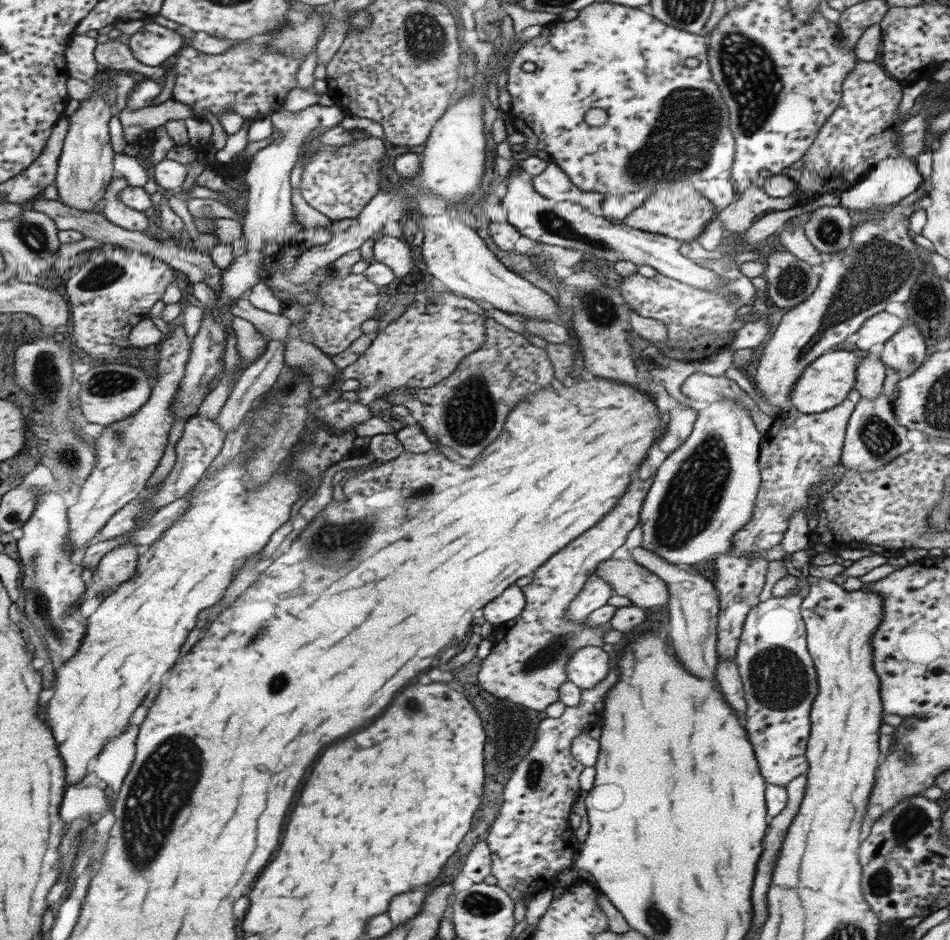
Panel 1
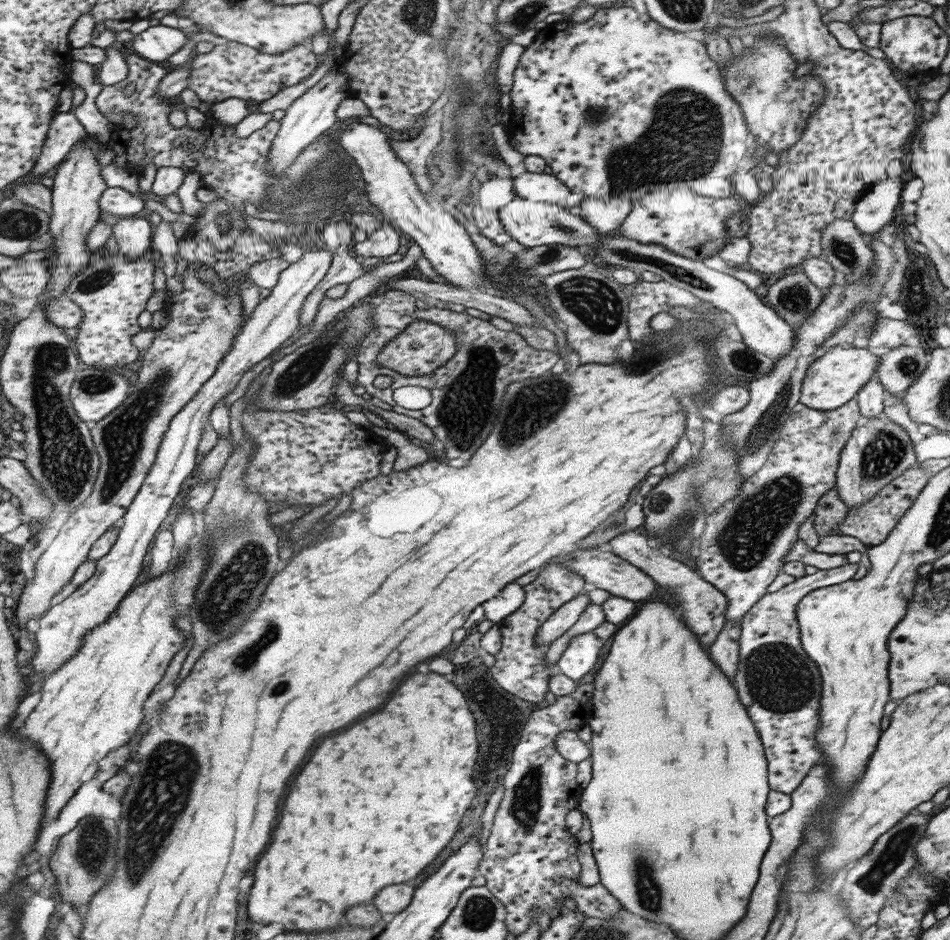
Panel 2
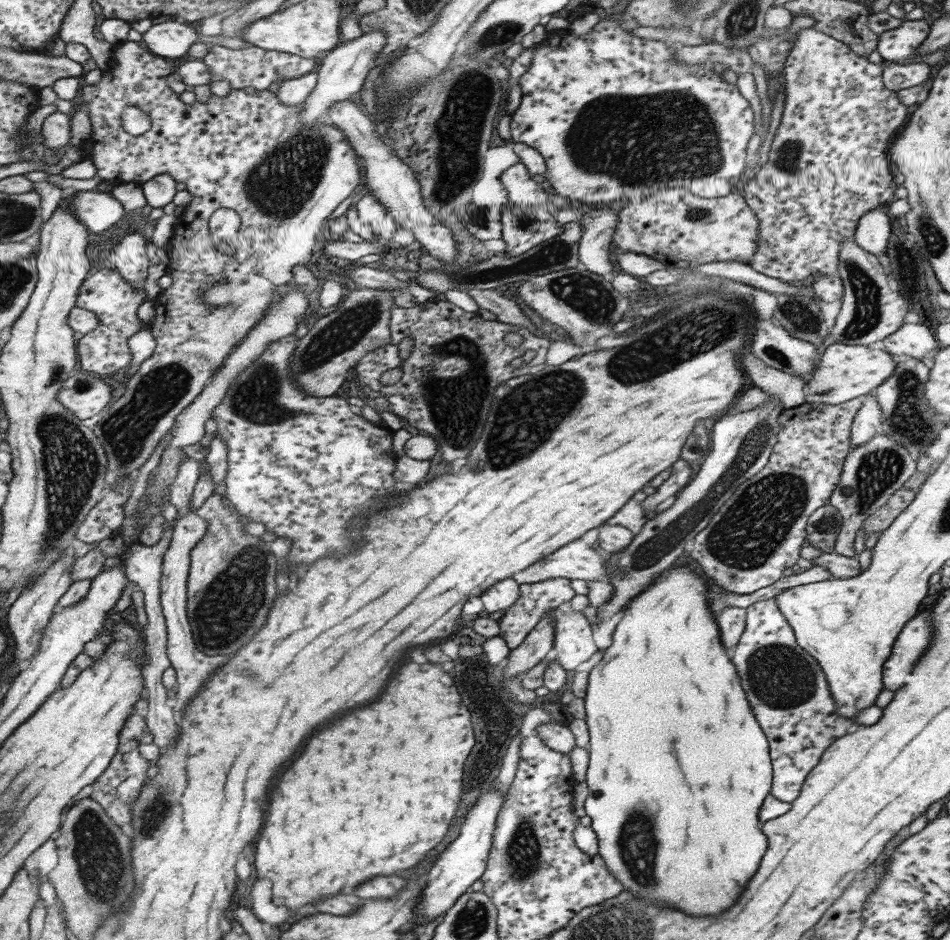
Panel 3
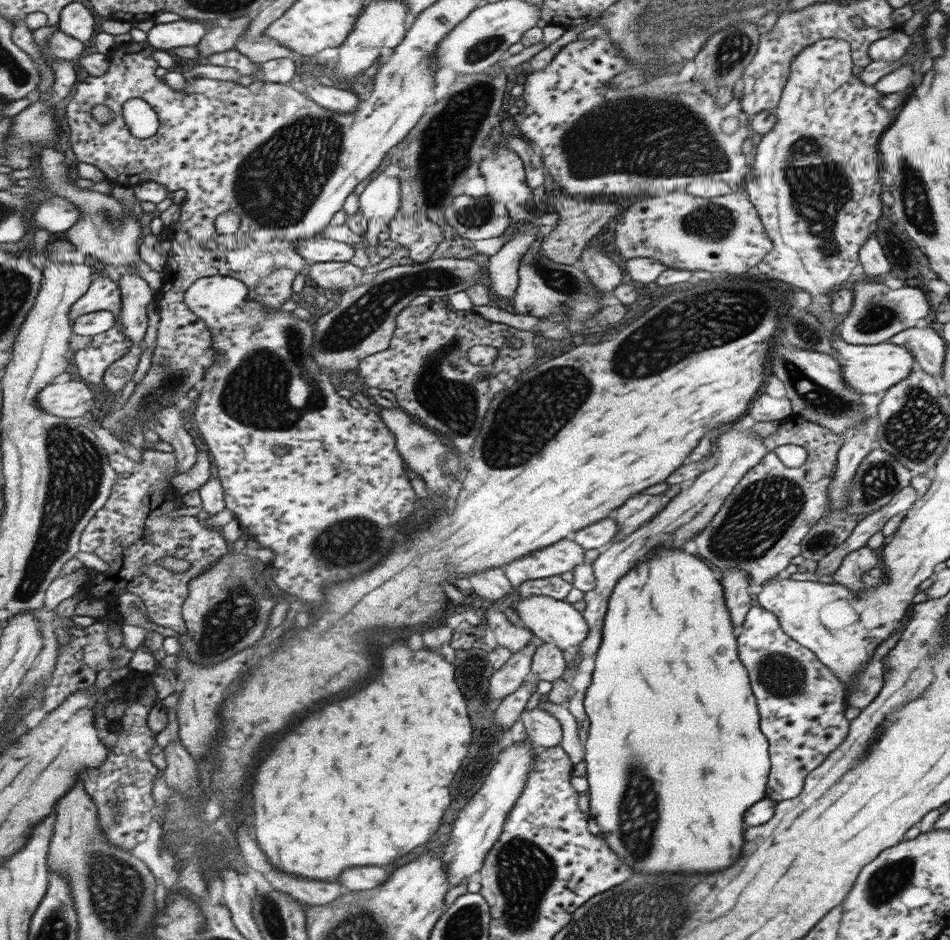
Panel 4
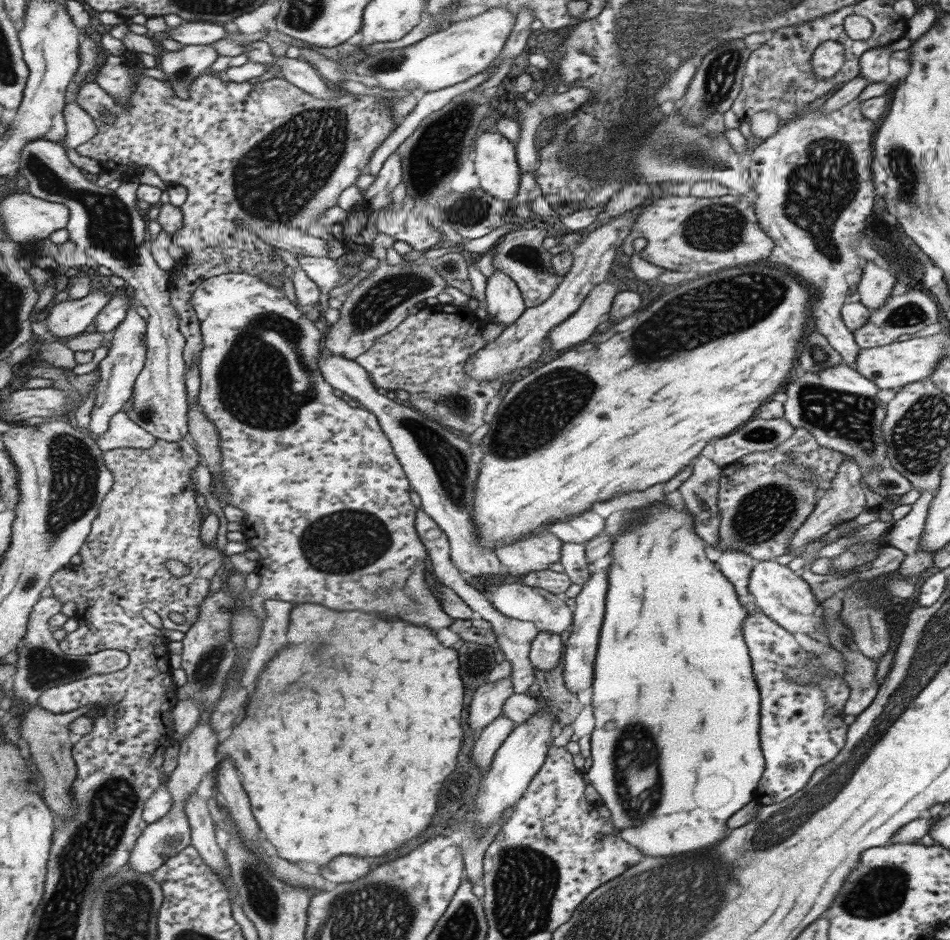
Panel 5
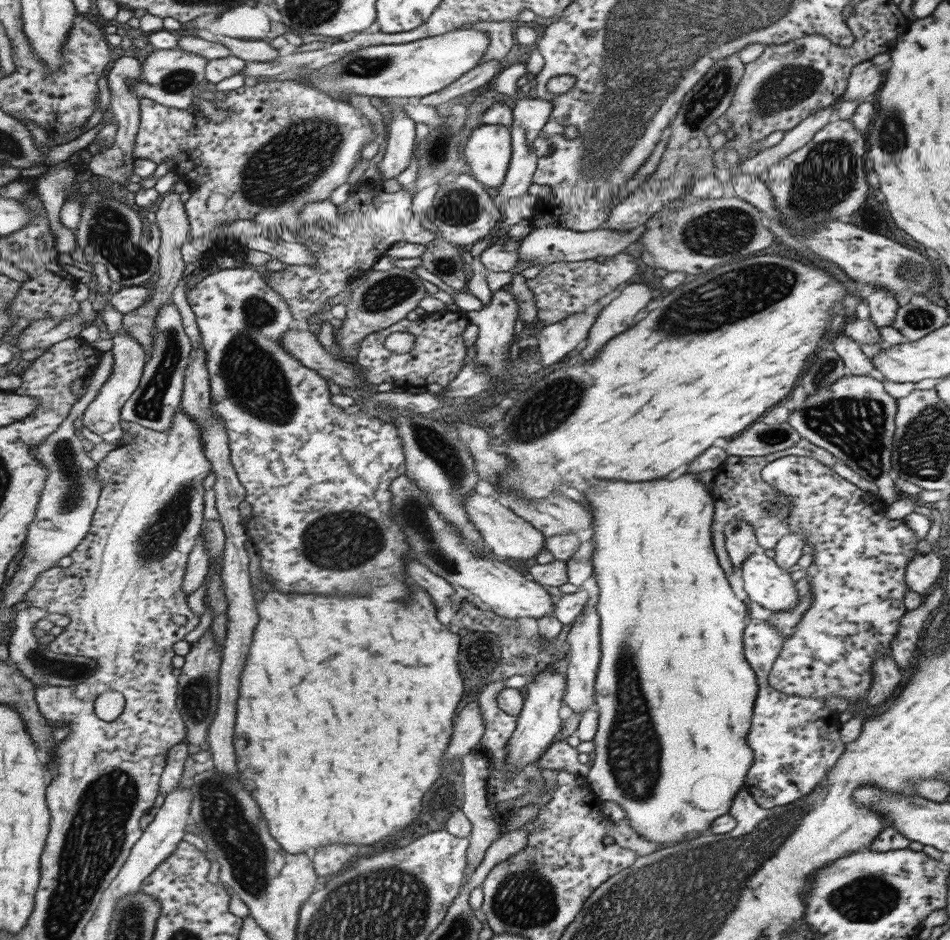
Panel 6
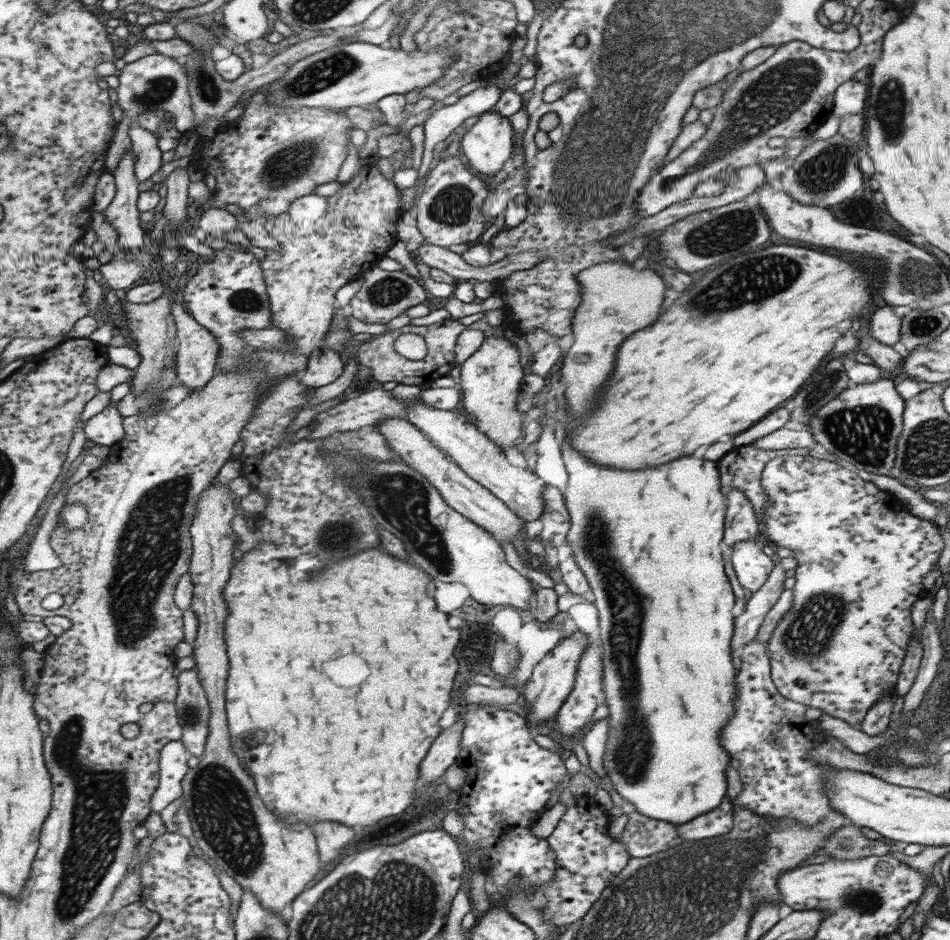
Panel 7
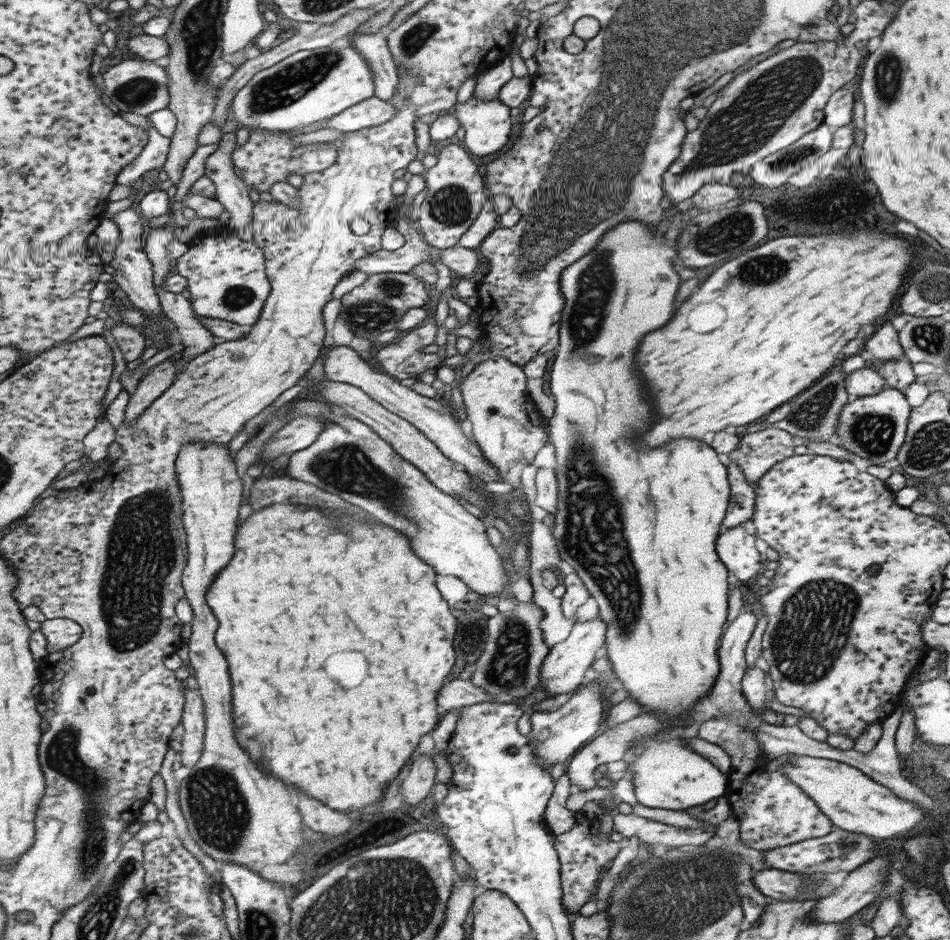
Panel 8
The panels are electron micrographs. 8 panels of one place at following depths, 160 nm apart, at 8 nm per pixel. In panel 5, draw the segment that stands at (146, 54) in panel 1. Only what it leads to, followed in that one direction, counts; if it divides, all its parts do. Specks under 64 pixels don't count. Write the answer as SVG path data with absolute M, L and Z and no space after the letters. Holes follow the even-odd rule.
M195 21L181 22L174 28L165 30L167 36L180 42L182 45L210 45L217 39L226 37L227 28L218 23L201 23Z

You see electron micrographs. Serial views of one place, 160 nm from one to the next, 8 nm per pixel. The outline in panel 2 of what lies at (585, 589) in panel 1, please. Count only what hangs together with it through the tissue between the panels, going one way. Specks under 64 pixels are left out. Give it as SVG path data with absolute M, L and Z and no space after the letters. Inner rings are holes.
M584 592L562 604L549 615L534 634L534 644L548 646L577 620L586 604L591 603Z

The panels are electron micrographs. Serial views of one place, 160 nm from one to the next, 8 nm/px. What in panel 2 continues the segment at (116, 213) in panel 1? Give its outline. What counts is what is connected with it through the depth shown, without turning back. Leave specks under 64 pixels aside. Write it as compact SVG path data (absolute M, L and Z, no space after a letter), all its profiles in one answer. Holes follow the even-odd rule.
M131 216L117 217L117 223L112 226L112 235L117 244L117 253L131 260L142 258L150 245L150 238L152 237L151 226L149 226L148 220Z

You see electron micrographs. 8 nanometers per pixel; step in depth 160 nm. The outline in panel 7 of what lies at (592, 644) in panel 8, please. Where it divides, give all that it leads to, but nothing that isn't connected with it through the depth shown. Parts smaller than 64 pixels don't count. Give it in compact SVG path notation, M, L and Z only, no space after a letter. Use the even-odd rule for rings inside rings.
M579 631L573 632L565 637L559 644L547 652L532 669L531 676L523 685L522 706L525 708L527 732L536 735L535 724L544 723L545 720L552 719L567 695L571 692L576 675L576 668L581 653L588 646L587 636Z

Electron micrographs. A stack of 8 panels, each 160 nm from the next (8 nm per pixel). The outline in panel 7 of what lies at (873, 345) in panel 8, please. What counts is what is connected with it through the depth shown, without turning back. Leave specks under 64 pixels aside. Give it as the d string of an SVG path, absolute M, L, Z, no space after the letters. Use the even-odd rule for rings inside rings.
M876 307L867 319L865 328L867 334L881 344L891 347L898 341L900 335L900 319L891 311L891 307Z

